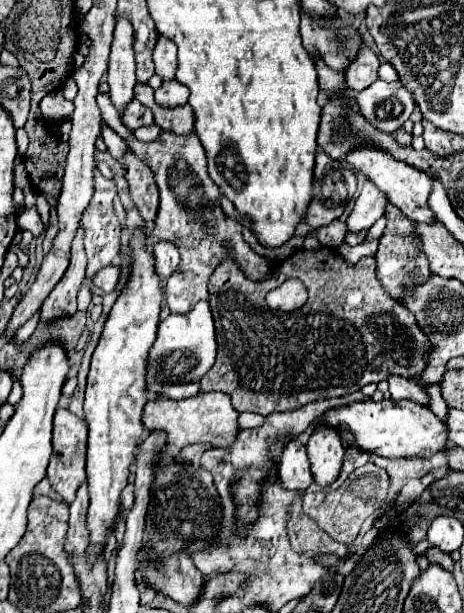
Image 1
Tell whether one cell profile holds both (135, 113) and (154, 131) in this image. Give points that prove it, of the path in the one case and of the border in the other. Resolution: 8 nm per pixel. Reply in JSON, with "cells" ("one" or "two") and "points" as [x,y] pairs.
{"cells":"two","points":[[133,133],[138,128],[156,125]]}

